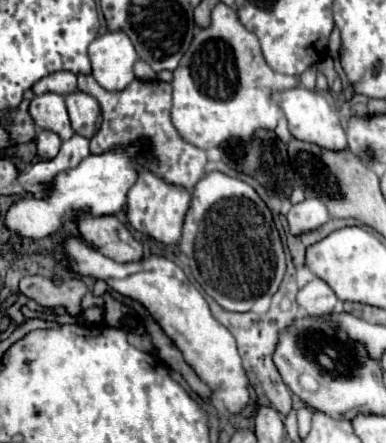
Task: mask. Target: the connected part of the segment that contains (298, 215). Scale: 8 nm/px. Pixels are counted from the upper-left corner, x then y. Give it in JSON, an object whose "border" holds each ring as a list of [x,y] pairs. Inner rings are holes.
{"border":[[[306,198],[304,202],[292,206],[286,218],[292,236],[300,236],[304,232],[316,230],[330,220],[326,206],[318,198]]]}

